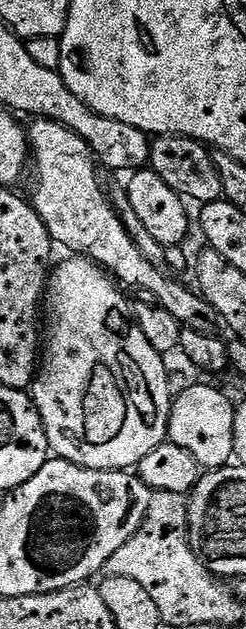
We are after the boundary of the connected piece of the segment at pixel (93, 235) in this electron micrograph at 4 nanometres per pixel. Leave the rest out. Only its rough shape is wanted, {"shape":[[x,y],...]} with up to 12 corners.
{"shape":[[28,126],[32,205],[51,239],[123,287],[148,289],[183,328],[220,312],[136,248],[88,143]]}

